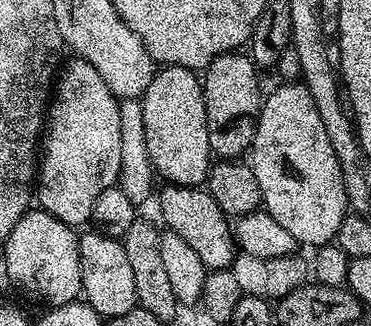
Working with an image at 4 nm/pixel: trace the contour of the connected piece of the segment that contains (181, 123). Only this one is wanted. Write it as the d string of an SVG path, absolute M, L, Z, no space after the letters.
M167 65L154 72L147 91L140 97L147 151L158 178L175 185L201 187L211 166L207 139L207 107L203 81L194 70Z

